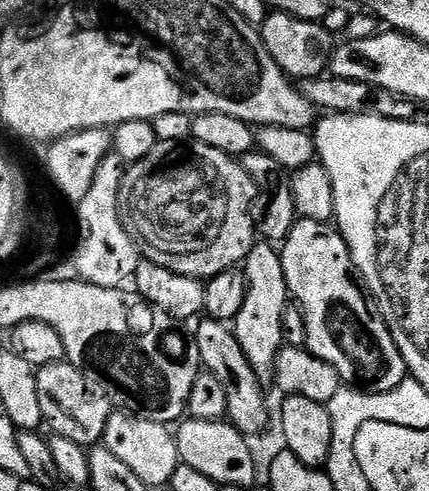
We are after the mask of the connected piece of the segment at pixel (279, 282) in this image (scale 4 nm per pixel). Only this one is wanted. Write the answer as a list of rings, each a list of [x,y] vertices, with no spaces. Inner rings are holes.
[[[267,241],[257,242],[244,260],[242,270],[248,282],[248,292],[246,301],[234,321],[234,330],[238,345],[242,345],[242,353],[246,353],[254,373],[262,384],[268,385],[273,382],[276,373],[276,358],[280,348],[285,346],[282,317],[285,309],[290,306],[279,250]]]

